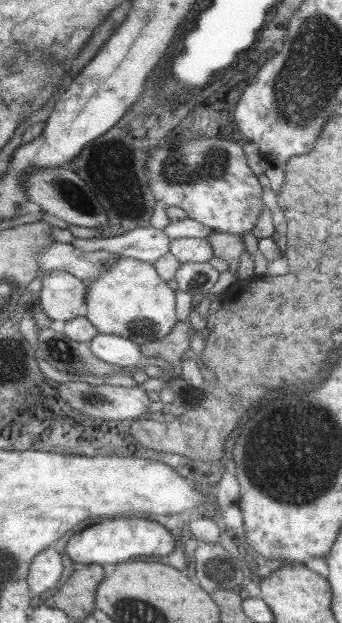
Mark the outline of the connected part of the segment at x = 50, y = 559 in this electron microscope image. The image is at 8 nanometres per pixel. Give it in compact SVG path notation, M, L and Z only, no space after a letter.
M56 549L42 551L34 558L28 579L32 595L38 598L41 593L54 590L54 585L60 583L62 575L64 575L62 555Z

